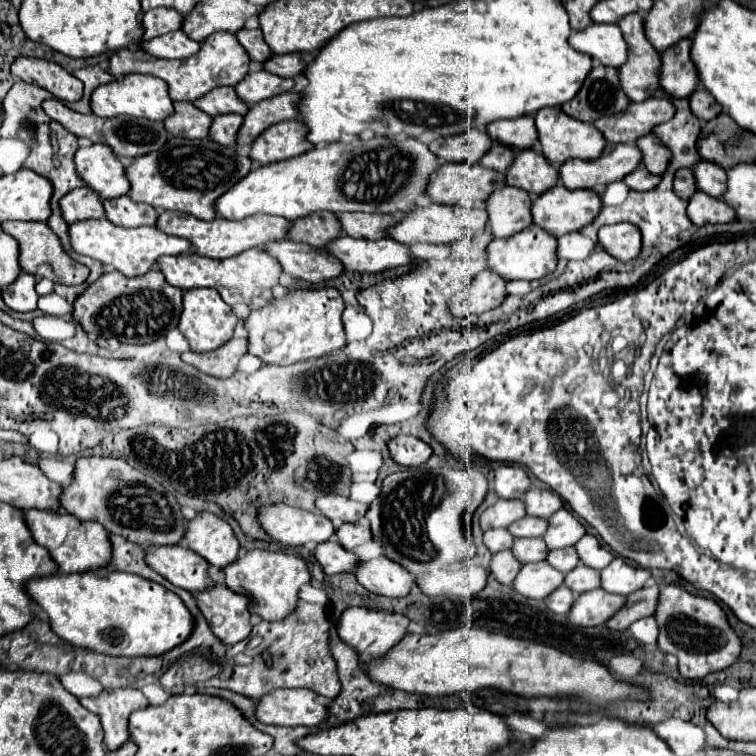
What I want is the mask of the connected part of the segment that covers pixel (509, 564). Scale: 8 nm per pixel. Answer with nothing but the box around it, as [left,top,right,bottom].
[489,549,521,585]

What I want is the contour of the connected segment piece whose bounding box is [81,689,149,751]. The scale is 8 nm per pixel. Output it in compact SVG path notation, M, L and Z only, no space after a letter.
M115 689L107 691L95 699L81 699L81 703L99 715L103 731L105 731L105 745L109 751L119 749L119 745L127 743L131 737L127 733L129 715L137 709L145 709L149 705L147 697L139 689Z

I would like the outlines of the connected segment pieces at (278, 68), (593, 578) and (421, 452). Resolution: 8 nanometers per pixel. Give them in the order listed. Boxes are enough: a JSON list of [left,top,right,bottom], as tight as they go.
[[261,53,313,77],[563,563,601,593],[387,435,433,467]]

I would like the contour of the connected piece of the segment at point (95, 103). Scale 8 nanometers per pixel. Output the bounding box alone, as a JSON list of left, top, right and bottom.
[91,73,173,121]

